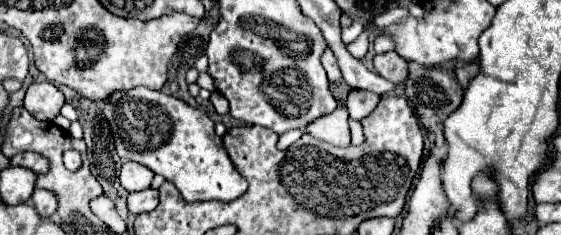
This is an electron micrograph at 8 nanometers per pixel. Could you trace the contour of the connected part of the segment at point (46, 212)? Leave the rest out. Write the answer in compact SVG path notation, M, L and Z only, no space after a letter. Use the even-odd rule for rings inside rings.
M34 190L32 204L34 204L34 208L38 210L38 214L42 218L50 218L56 212L56 208L58 208L56 194L54 192L48 192L48 190Z

